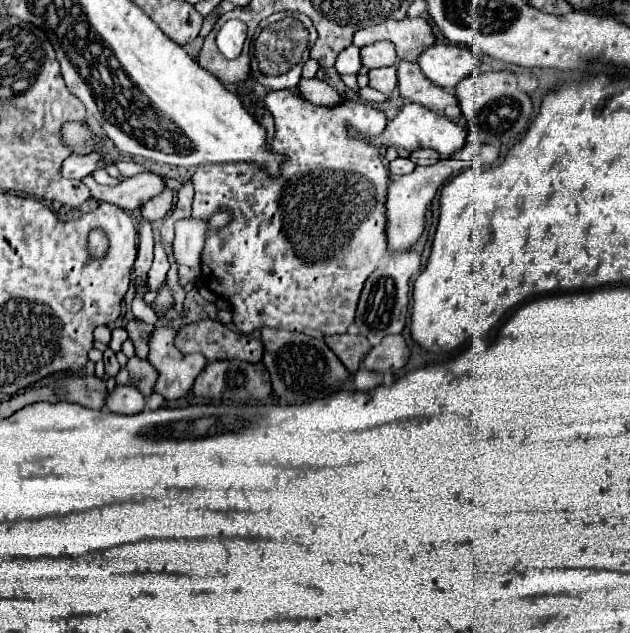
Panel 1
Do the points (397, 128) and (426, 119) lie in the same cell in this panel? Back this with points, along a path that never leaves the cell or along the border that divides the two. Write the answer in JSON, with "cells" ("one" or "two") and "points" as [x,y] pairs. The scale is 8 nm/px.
{"cells":"one","points":[[414,130]]}

